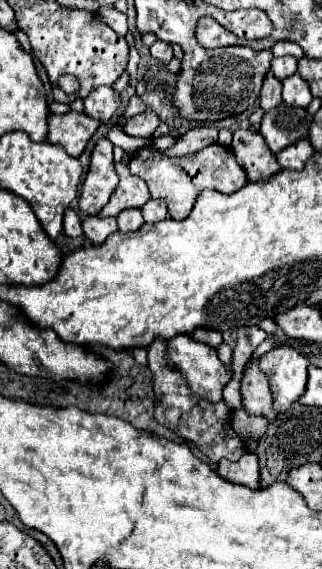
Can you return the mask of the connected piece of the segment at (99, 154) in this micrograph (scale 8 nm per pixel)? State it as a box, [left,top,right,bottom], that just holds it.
[80,140,118,214]

